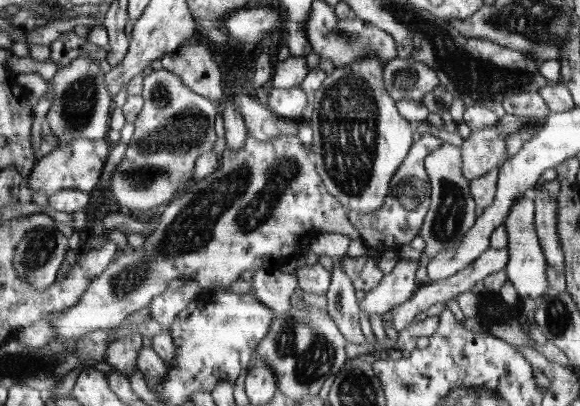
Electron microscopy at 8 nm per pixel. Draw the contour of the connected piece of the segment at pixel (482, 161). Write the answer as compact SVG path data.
M497 125L471 130L469 137L464 139L464 142L460 146L460 150L462 153L463 177L471 182L475 178L489 174L493 167L497 167L501 164L507 151L507 139L500 134Z

